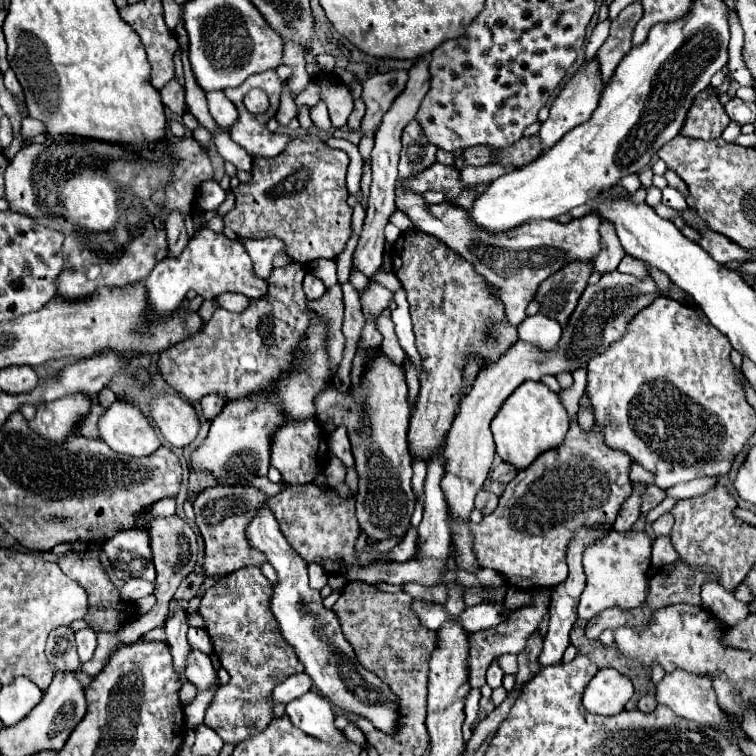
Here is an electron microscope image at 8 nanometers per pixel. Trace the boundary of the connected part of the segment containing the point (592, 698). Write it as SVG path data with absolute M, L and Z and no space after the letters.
M601 668L585 688L583 706L591 714L615 716L625 708L631 696L633 684L629 682L629 678L613 668Z

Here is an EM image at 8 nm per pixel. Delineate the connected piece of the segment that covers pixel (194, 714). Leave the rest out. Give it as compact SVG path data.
M203 692L203 696L197 694L195 700L183 708L187 728L197 728L199 724L203 724L205 710L209 708L209 704L211 704L211 700L213 700L213 694L215 694L215 692Z

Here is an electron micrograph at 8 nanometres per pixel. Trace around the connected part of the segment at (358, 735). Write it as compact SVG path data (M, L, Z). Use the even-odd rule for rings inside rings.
M350 722L343 730L343 732L349 739L353 740L358 745L367 745L367 741L364 734L361 732L361 730L359 730L359 728L354 723Z

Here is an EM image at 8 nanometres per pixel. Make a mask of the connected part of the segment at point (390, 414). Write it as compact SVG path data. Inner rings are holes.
M383 352L377 360L371 362L367 376L363 376L363 384L357 392L339 392L335 386L329 386L315 398L315 416L321 426L332 422L335 426L345 425L349 428L349 440L353 446L353 454L357 454L357 472L359 472L359 492L355 496L357 502L357 520L361 530L371 540L387 540L387 538L401 538L411 528L411 516L415 510L415 494L411 486L411 452L407 444L407 430L409 430L409 406L407 406L407 384L401 366L393 366Z

